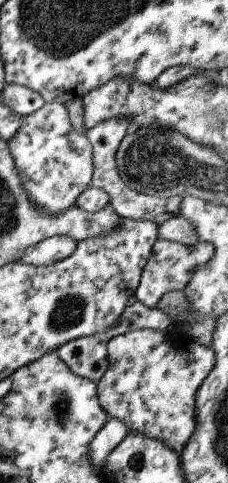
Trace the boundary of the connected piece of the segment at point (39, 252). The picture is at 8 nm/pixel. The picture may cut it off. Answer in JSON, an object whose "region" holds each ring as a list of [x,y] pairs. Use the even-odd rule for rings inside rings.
{"region":[[[52,236],[34,245],[33,248],[26,249],[25,255],[20,260],[36,267],[46,267],[68,259],[77,247],[77,242],[71,237]]]}

